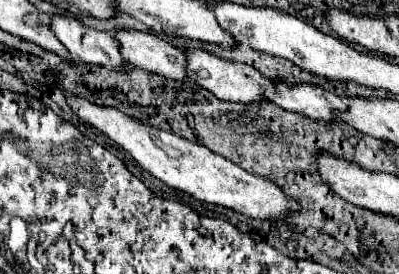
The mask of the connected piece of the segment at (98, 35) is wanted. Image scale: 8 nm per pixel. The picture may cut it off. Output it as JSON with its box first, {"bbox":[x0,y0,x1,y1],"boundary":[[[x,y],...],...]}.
{"bbox":[52,16,128,70],"boundary":[[[52,16],[56,38],[70,50],[72,56],[86,64],[98,64],[114,70],[128,70],[126,58],[120,54],[118,40],[108,32],[92,30],[70,16]]]}

